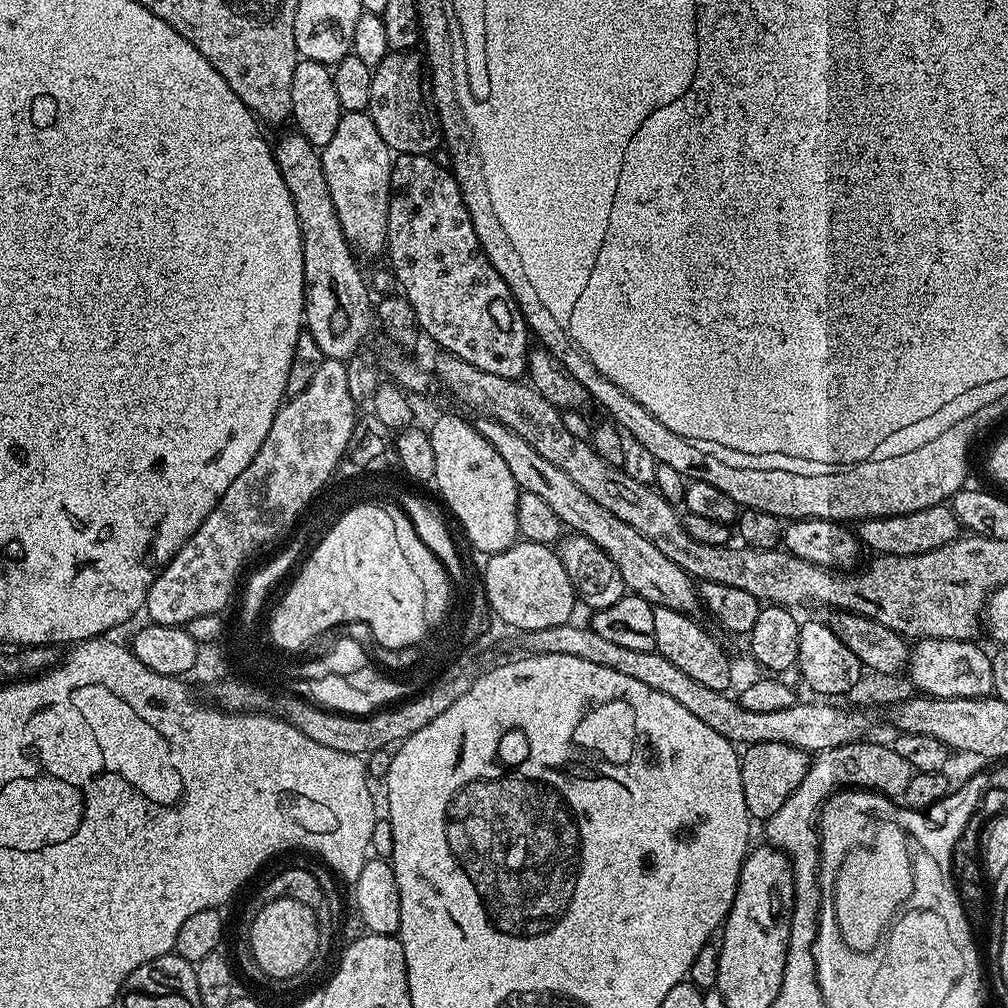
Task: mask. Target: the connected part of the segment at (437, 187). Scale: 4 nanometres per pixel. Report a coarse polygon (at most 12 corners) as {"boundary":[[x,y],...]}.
{"boundary":[[431,155],[395,157],[386,256],[443,351],[525,375],[528,323]]}

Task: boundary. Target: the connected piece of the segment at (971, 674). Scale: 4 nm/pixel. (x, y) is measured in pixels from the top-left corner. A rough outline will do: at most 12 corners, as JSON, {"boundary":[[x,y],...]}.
{"boundary":[[916,640],[917,693],[993,695],[992,656],[971,640]]}

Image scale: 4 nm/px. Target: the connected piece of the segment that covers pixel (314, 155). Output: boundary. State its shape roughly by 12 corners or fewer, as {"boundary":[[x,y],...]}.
{"boundary":[[275,141],[302,234],[306,332],[347,362],[374,296],[319,151]]}

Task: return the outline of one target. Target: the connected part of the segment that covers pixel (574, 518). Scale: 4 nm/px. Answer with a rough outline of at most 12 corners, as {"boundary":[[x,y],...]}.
{"boundary":[[474,427],[517,488],[618,566],[631,595],[689,614],[698,584],[634,526],[598,506],[526,438]]}

